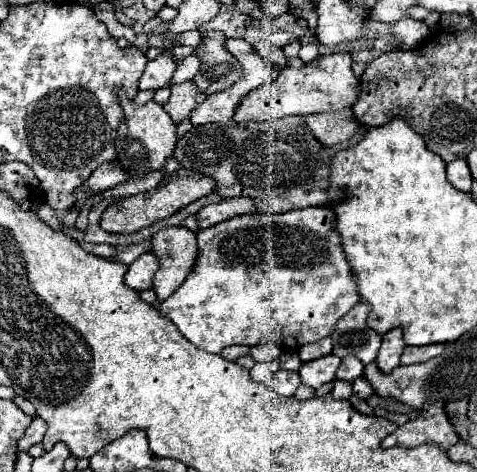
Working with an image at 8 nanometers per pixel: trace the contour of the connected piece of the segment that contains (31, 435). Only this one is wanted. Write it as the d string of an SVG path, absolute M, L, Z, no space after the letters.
M35 417L33 423L25 429L23 437L17 441L17 449L19 449L19 451L27 451L31 445L39 443L39 441L43 439L43 435L45 435L45 427L47 427L45 421L39 419L39 417Z

